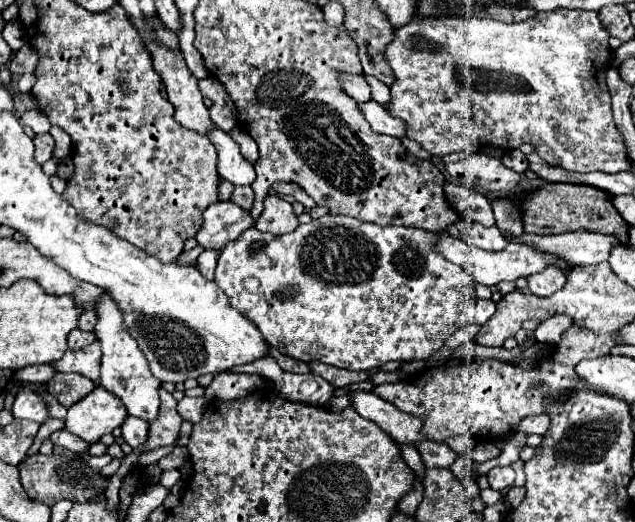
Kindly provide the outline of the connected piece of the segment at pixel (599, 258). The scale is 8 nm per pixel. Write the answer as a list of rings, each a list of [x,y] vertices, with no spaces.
[[[561,233],[561,235],[527,235],[521,237],[509,237],[509,243],[529,243],[533,247],[539,247],[543,251],[559,253],[565,257],[571,265],[597,265],[609,259],[611,247],[619,245],[619,239],[613,235],[603,233]]]

